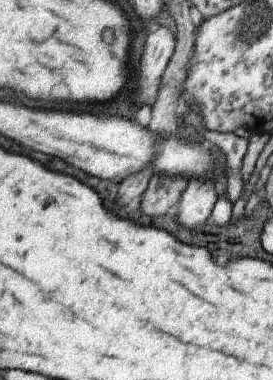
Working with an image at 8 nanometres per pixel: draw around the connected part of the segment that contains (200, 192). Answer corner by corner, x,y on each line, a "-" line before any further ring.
191,179
173,210
176,223
188,230
200,230
211,219
217,200
214,181

